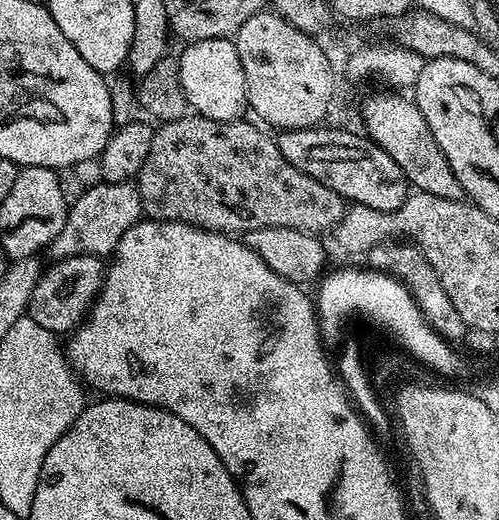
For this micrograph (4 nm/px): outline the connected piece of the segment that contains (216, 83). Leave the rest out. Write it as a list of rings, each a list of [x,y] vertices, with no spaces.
[[[207,38],[206,40],[194,40],[186,43],[179,55],[179,78],[183,82],[185,97],[190,109],[196,115],[206,116],[212,120],[240,120],[246,115],[247,101],[245,99],[245,75],[243,66],[239,62],[239,50],[232,39],[220,40],[219,38]]]

